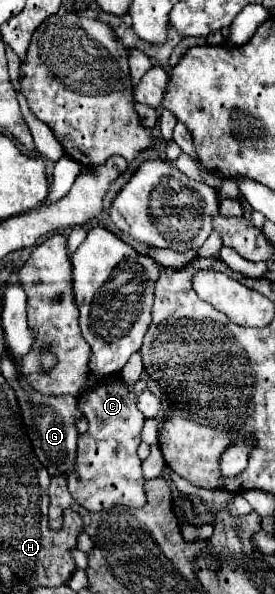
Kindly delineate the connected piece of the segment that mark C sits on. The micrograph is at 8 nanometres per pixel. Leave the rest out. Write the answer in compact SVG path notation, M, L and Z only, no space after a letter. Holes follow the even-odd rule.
M107 378L99 380L95 388L79 396L79 408L89 420L89 432L79 436L79 468L75 468L75 476L69 476L69 492L75 496L77 504L91 512L107 510L111 506L141 508L145 504L145 480L141 474L141 460L137 456L145 418L135 408L135 392L145 388L145 380L125 384L121 378ZM103 430L109 432L117 442L103 442Z

